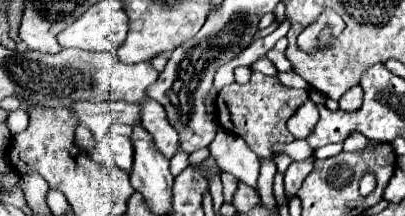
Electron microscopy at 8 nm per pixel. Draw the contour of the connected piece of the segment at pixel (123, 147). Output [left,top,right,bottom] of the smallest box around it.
[97,136,133,170]

